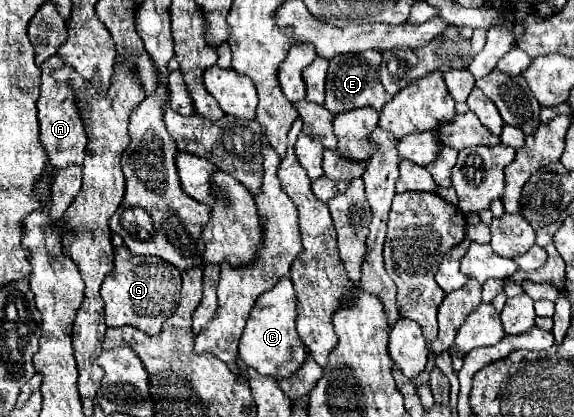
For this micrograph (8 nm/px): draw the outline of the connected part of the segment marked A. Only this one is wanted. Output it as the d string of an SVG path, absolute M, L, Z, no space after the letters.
M58 55L50 57L42 65L42 89L40 89L40 99L38 99L38 119L40 119L40 143L50 159L50 163L56 169L66 169L68 165L80 165L84 161L84 149L86 149L86 133L84 133L84 123L80 119L78 107L74 103L74 91L66 83L56 83L52 79L52 71L62 67L64 63L60 61Z

